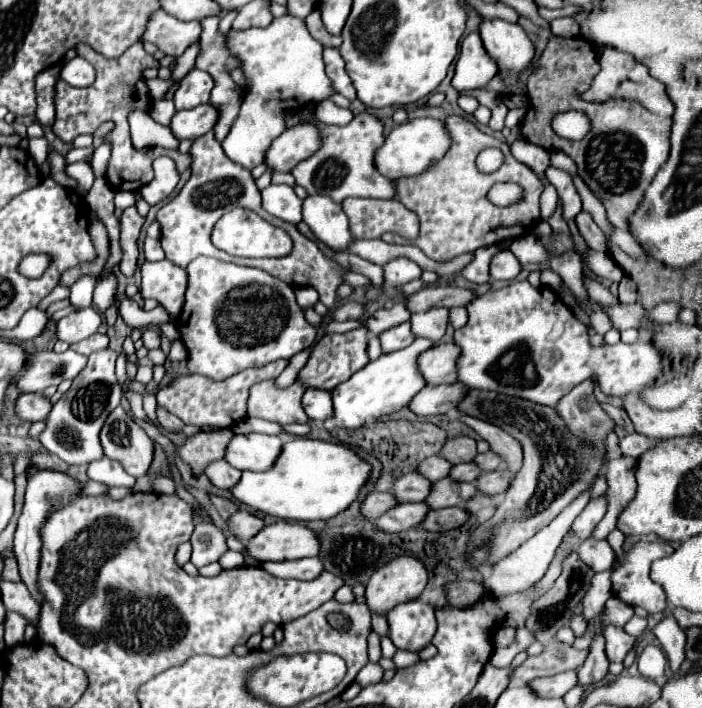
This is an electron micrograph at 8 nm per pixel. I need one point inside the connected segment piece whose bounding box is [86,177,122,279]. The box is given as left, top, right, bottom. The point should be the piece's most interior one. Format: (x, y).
(100, 198)

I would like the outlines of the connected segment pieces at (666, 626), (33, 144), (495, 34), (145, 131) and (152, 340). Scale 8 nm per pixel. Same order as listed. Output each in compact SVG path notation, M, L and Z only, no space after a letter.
M668 613L656 627L654 627L654 635L658 637L662 649L666 651L668 659L670 659L670 669L674 675L678 675L678 669L684 661L684 643L686 643L686 635L682 631L682 627L676 623L674 615Z
M45 137L29 139L29 152L36 159L36 165L42 165L45 162L45 153L48 153L48 150L49 143Z
M502 19L482 21L480 37L488 55L498 65L498 77L512 91L518 77L530 69L536 47L518 23L508 23Z
M134 111L128 117L130 121L130 133L132 133L132 143L136 149L142 147L164 147L164 149L178 149L178 139L168 131L168 127L158 125L148 113Z
M150 327L142 331L142 341L144 341L144 345L148 349L158 349L160 347L160 335L154 329L150 329Z

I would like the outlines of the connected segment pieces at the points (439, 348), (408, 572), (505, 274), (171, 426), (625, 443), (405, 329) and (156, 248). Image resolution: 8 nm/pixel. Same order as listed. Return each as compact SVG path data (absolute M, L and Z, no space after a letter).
M436 343L432 349L424 351L424 355L416 361L420 367L420 375L424 375L426 385L442 385L442 383L456 383L456 359L460 349L456 343Z
M400 555L378 567L366 585L366 605L374 613L388 613L394 605L418 597L428 581L428 573L412 555Z
M508 249L500 251L494 259L492 259L492 265L490 265L490 275L492 279L496 281L512 281L518 277L518 273L522 271L522 265L520 261L516 259L516 255Z
M156 407L156 419L158 419L158 425L164 427L164 429L168 429L168 431L182 429L182 425L184 425L180 419L176 419L168 411L164 411L164 407Z
M632 433L632 435L626 435L624 439L620 439L620 449L624 455L630 455L630 457L640 457L644 451L648 451L650 447L656 445L656 439L648 439L640 433Z
M410 321L402 323L402 325L396 325L388 331L384 331L380 335L380 343L382 343L382 353L392 353L392 351L398 351L398 349L404 349L408 347L412 341L416 339L416 335L412 333L410 329Z
M146 237L144 242L144 253L148 261L160 261L165 258L165 253L158 239Z

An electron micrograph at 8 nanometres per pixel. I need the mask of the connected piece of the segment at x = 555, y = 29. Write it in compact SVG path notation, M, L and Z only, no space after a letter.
M558 17L558 19L552 19L550 21L550 27L552 27L552 33L558 35L558 37L574 37L580 33L580 25L576 19L572 17Z

